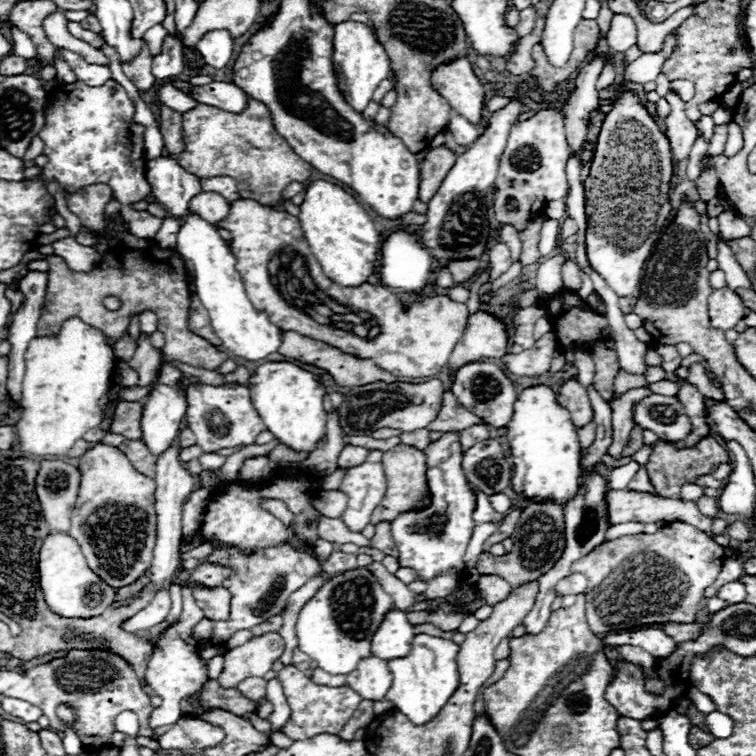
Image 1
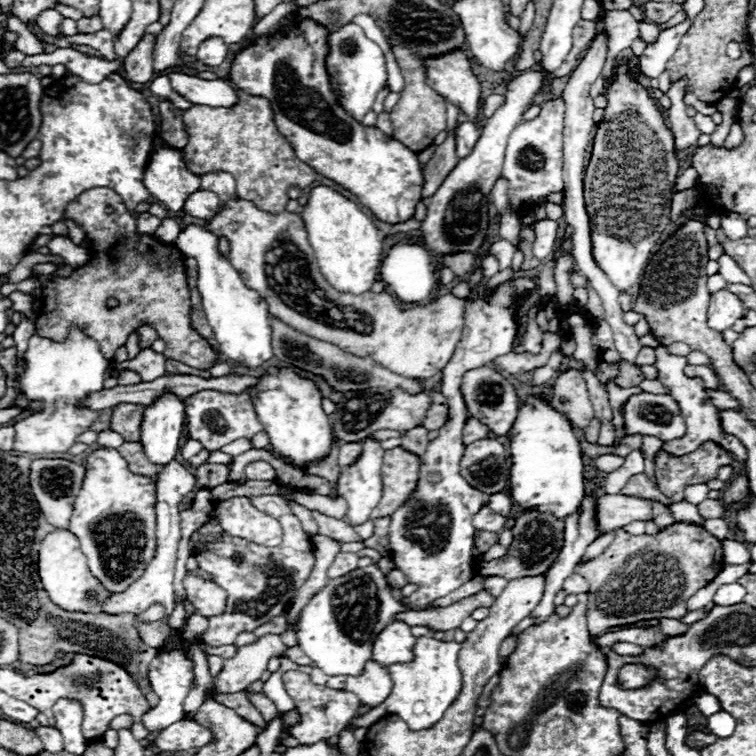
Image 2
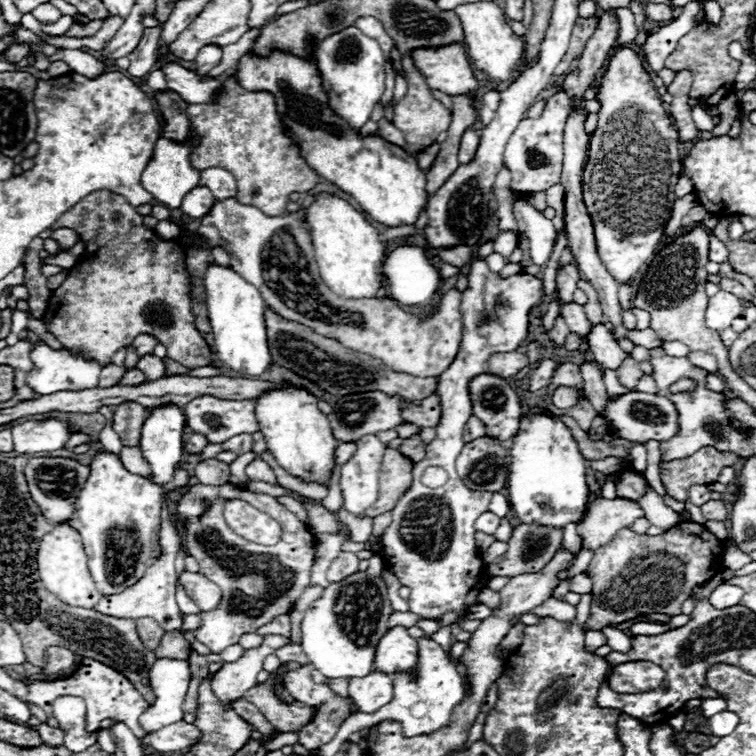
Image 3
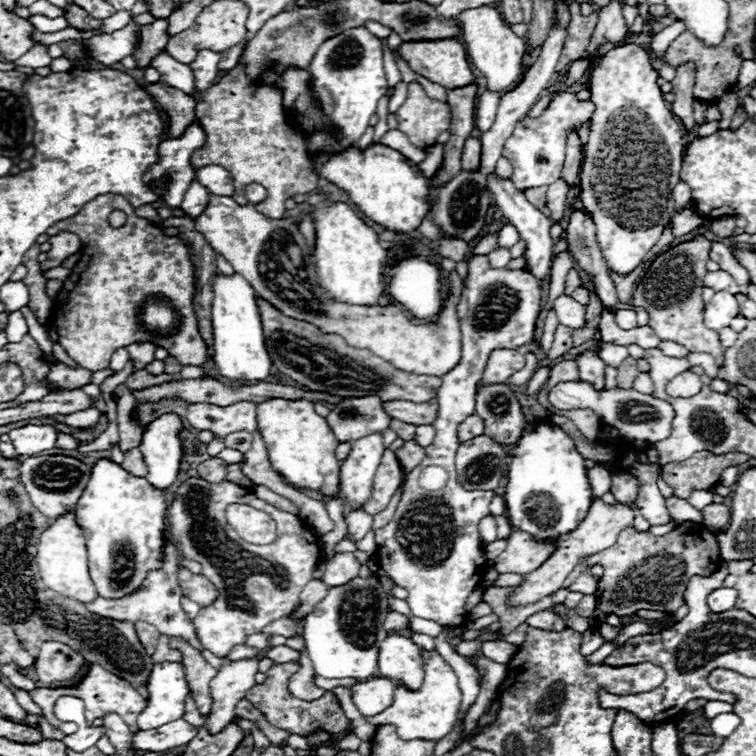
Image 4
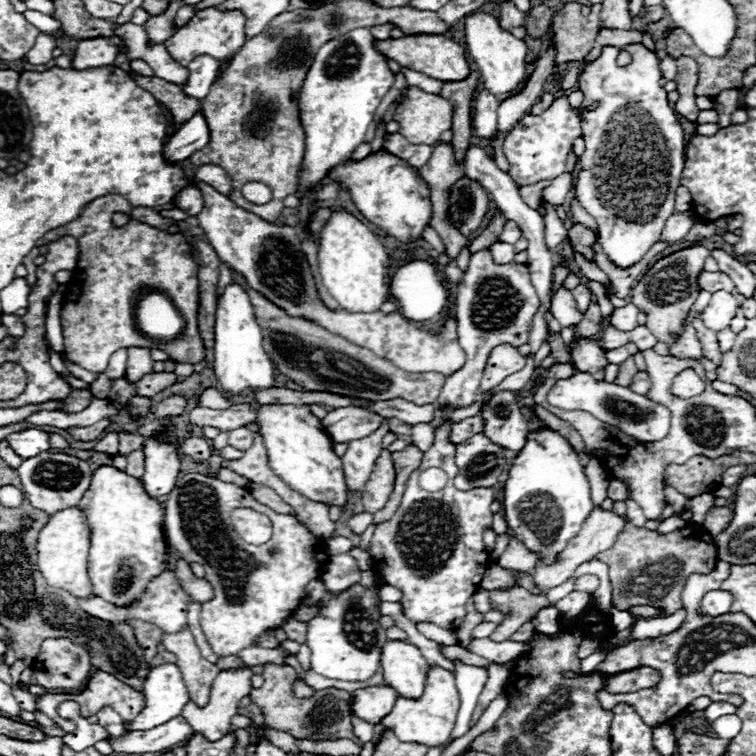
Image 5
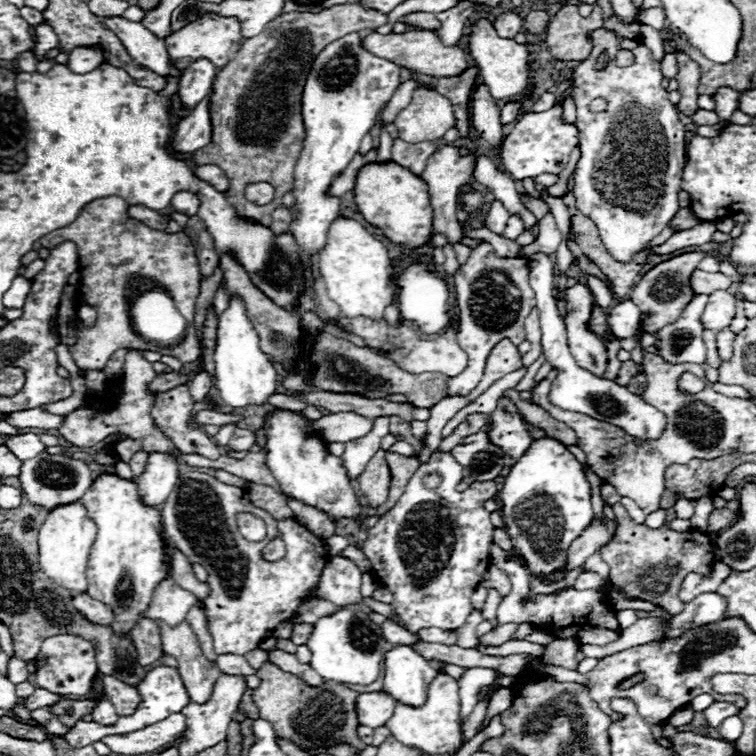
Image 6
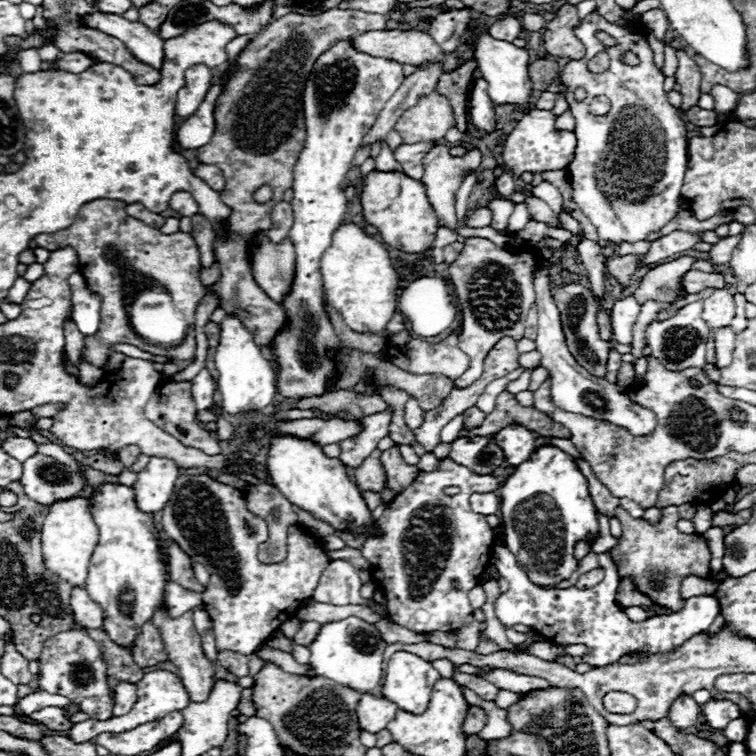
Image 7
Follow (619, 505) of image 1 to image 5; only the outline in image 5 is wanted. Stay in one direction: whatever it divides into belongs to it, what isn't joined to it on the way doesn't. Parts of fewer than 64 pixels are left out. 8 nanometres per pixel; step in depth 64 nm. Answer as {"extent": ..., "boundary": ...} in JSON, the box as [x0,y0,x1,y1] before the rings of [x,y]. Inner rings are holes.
{"extent":[532,506,626,592],"boundary":[[[596,506],[596,508],[592,510],[592,514],[588,516],[588,520],[584,520],[584,524],[582,524],[584,528],[580,528],[580,532],[578,532],[574,538],[568,540],[566,548],[558,554],[556,562],[554,562],[554,564],[538,564],[538,566],[536,566],[536,570],[532,572],[532,578],[534,578],[536,588],[540,588],[542,592],[548,592],[548,590],[560,586],[562,582],[566,582],[568,578],[572,578],[574,570],[576,570],[582,562],[592,560],[598,552],[604,552],[606,548],[610,548],[610,546],[616,542],[616,536],[618,536],[620,530],[624,528],[624,524],[626,524],[626,518],[614,514],[612,510],[604,510],[604,508]]]}

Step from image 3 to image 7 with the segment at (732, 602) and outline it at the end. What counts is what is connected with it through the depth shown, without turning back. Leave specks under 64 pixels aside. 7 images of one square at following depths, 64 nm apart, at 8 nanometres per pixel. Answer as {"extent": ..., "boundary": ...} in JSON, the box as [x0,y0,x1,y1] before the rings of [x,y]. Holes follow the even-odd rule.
{"extent":[490,546,720,666],"boundary":[[[494,546],[490,552],[492,564],[498,568],[498,572],[508,580],[510,588],[508,592],[500,594],[496,600],[496,616],[502,624],[514,626],[524,624],[532,630],[540,632],[548,640],[556,644],[584,644],[588,646],[588,654],[584,656],[584,662],[592,666],[604,666],[612,660],[618,660],[622,654],[628,652],[658,652],[658,650],[672,650],[680,646],[688,636],[708,630],[716,616],[720,614],[720,602],[712,594],[702,594],[686,600],[686,606],[680,612],[672,612],[666,616],[654,616],[644,622],[630,622],[624,614],[624,608],[616,602],[616,588],[620,584],[620,578],[616,574],[614,562],[608,558],[608,554],[602,556],[604,566],[604,580],[596,584],[596,588],[590,590],[576,590],[576,588],[564,588],[564,590],[540,590],[536,584],[528,580],[528,574],[518,566],[512,552],[504,546]]]}

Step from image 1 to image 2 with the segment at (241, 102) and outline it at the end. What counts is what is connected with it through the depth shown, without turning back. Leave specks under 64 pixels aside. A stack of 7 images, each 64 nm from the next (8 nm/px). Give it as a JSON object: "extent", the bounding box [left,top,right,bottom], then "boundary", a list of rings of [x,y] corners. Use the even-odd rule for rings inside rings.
{"extent":[168,72,238,108],"boundary":[[[168,72],[172,88],[182,94],[192,104],[232,108],[238,100],[236,88],[226,80],[200,80],[196,76],[186,76],[180,72]]]}

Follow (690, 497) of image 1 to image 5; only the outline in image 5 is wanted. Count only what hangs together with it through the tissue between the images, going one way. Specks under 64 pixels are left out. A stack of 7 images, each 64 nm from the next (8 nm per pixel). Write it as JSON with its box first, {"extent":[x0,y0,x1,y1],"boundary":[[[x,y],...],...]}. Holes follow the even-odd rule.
{"extent":[690,494,714,524],"boundary":[[[702,494],[702,496],[694,496],[690,498],[690,506],[692,506],[692,512],[694,512],[694,518],[692,522],[696,524],[702,524],[704,522],[704,516],[706,512],[714,506],[714,496],[712,494]]]}

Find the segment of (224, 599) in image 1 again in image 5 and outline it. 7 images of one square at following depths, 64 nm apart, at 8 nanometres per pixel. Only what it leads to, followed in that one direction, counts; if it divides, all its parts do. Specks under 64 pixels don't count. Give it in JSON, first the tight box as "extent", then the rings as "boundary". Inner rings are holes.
{"extent":[174,558,214,604],"boundary":[[[180,558],[180,560],[176,562],[174,572],[176,572],[176,578],[178,578],[180,586],[184,588],[184,592],[186,592],[194,602],[204,604],[204,602],[208,602],[208,600],[214,598],[212,584],[210,584],[206,578],[196,578],[196,576],[192,574],[192,570],[190,570],[190,566],[188,566],[186,560]]]}

